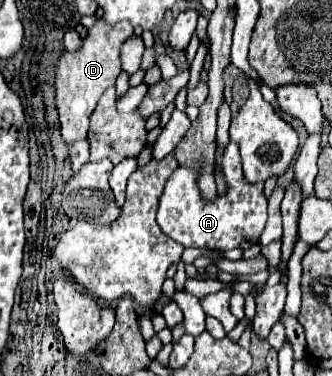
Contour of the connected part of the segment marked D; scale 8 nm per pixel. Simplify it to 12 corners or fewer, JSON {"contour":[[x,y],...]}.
{"contour":[[102,18],[54,78],[60,134],[86,140],[88,114],[114,86],[130,22]]}

